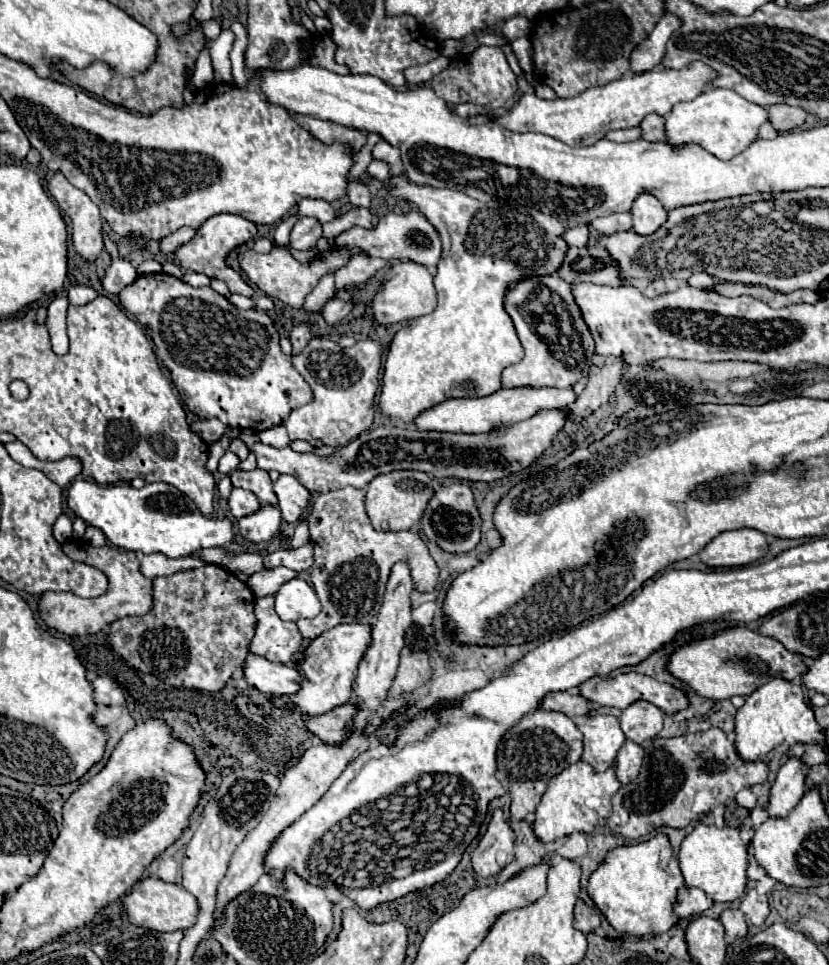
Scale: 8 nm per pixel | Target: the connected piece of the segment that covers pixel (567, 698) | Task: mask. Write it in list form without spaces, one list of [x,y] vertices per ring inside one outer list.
[[[550,692],[540,702],[540,708],[542,710],[556,710],[556,712],[562,712],[570,718],[572,716],[584,716],[590,710],[586,700],[576,692]]]

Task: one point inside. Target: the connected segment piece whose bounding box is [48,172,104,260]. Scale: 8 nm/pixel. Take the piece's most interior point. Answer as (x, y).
(86, 225)

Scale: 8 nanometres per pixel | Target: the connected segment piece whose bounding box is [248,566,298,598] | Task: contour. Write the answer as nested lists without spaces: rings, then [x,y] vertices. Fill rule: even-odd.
[[[276,566],[276,568],[264,568],[262,572],[256,572],[250,576],[248,586],[254,592],[256,598],[264,598],[270,594],[278,592],[278,586],[290,578],[296,578],[298,572],[284,568],[284,566]]]

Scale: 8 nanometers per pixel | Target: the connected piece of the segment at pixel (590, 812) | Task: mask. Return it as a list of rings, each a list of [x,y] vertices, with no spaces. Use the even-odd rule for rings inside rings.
[[[578,760],[576,764],[562,770],[558,776],[550,778],[548,790],[544,792],[534,820],[534,832],[540,840],[550,842],[562,838],[572,832],[592,832],[600,820],[604,820],[612,806],[610,798],[620,788],[620,780],[616,776],[616,766],[612,764],[608,770],[598,772],[588,762]]]

